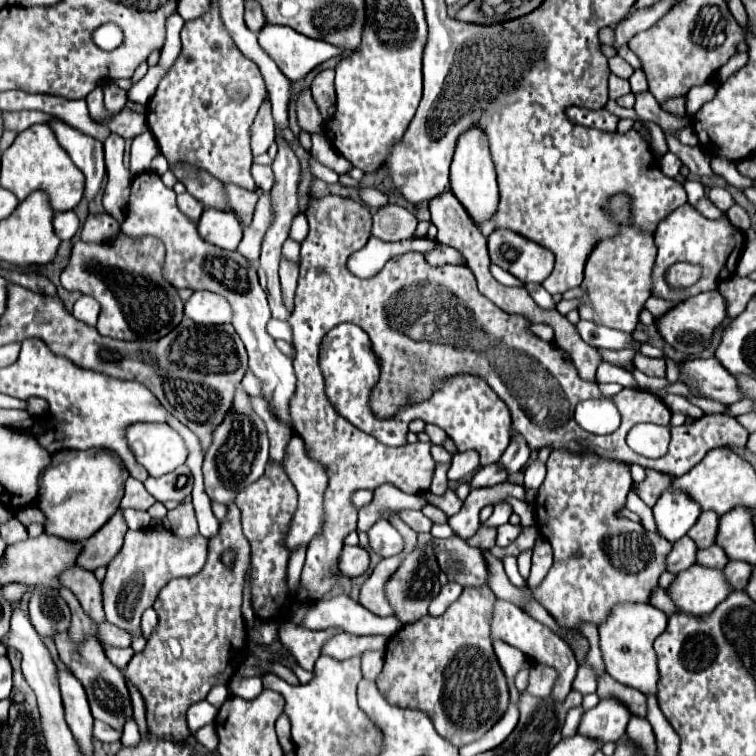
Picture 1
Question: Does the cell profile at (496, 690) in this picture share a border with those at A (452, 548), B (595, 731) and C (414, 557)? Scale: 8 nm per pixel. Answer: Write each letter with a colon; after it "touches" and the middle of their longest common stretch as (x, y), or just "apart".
A: touches (475, 587)
B: apart
C: touches (415, 620)

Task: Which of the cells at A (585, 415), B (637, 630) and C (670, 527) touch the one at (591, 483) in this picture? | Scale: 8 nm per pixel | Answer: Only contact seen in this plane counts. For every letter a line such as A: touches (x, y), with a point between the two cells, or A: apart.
A: apart
B: touches (622, 604)
C: touches (665, 537)

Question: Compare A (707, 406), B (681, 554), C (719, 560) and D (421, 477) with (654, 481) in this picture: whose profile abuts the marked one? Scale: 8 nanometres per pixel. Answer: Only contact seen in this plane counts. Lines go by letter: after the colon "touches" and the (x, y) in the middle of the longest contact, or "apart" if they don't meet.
A: apart
B: apart
C: apart
D: touches (660, 471)

